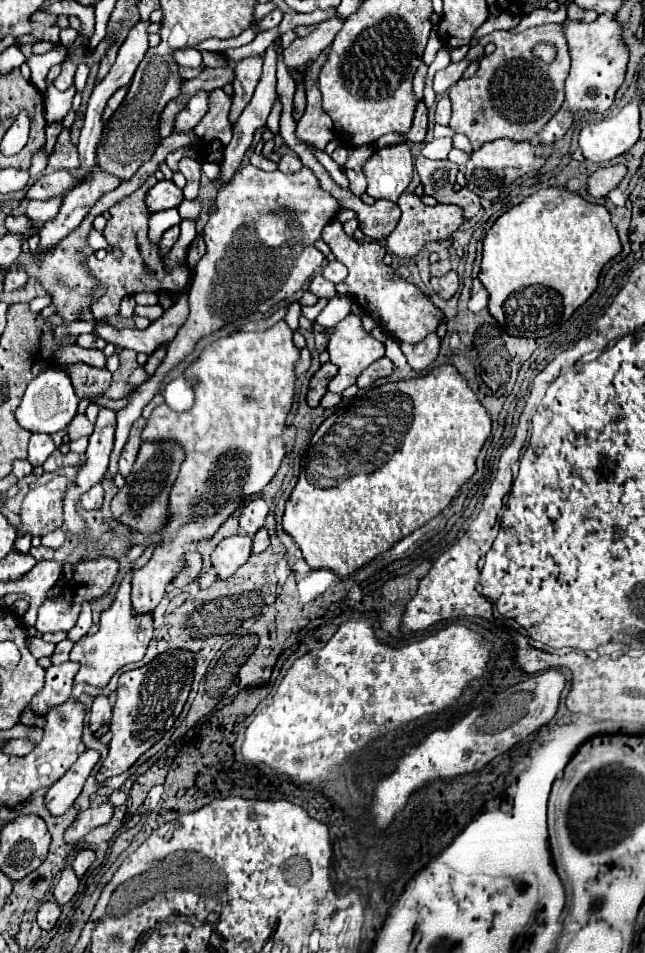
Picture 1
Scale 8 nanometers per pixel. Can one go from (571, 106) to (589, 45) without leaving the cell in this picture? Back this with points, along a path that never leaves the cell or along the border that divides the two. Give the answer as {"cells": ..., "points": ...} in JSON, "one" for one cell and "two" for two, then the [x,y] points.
{"cells":"one","points":[[582,76]]}

